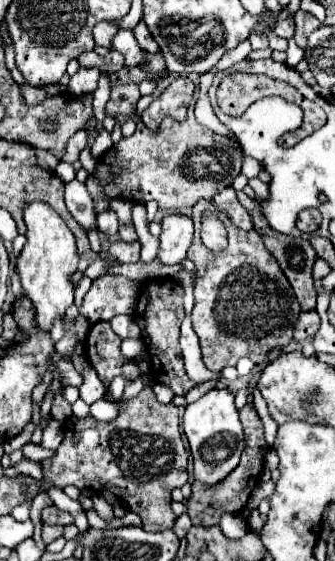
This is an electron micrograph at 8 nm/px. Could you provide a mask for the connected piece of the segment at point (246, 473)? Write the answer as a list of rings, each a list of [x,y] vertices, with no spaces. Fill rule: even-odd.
[[[247,403],[241,409],[239,415],[241,415],[241,423],[243,423],[243,429],[245,429],[245,449],[243,449],[243,455],[241,455],[241,463],[215,489],[207,489],[205,485],[199,485],[197,481],[191,483],[191,497],[185,501],[185,505],[187,505],[189,517],[195,525],[203,525],[203,527],[219,525],[219,517],[223,513],[239,513],[247,505],[247,499],[249,499],[251,491],[259,483],[259,475],[263,471],[263,461],[265,461],[265,455],[269,451],[269,445],[263,437],[263,421],[261,421],[259,413],[255,411],[255,407],[251,403]]]

